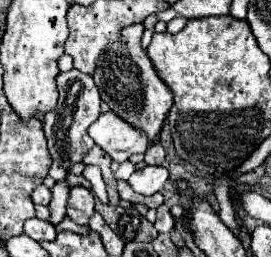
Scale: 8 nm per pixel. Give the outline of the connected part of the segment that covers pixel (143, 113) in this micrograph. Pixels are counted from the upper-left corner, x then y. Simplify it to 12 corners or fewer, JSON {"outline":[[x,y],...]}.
{"outline":[[143,24],[103,50],[93,80],[153,142],[173,104],[141,48]]}

